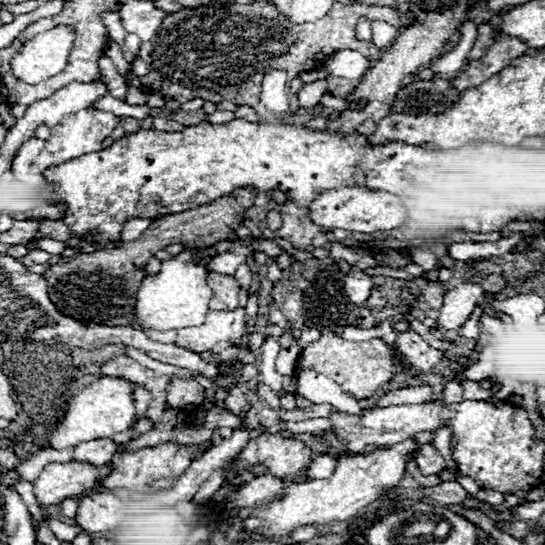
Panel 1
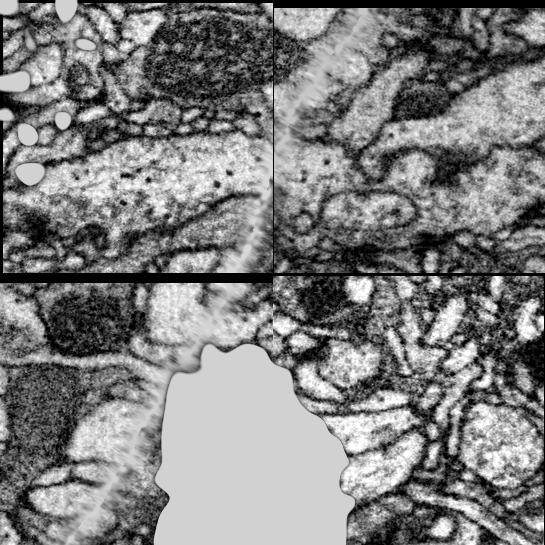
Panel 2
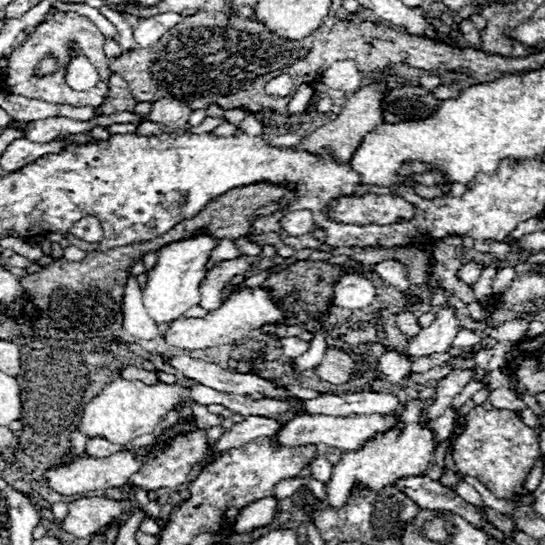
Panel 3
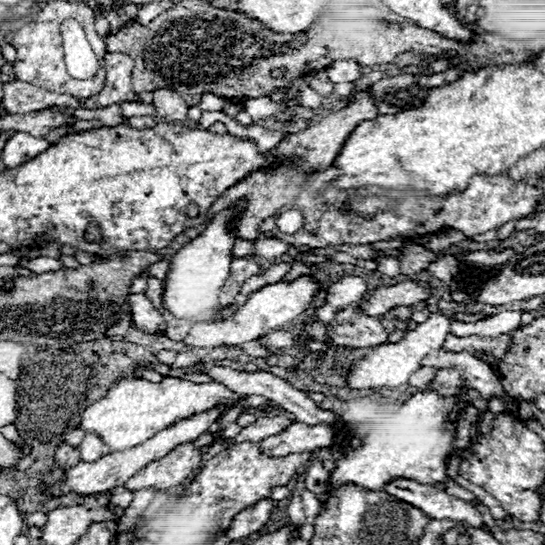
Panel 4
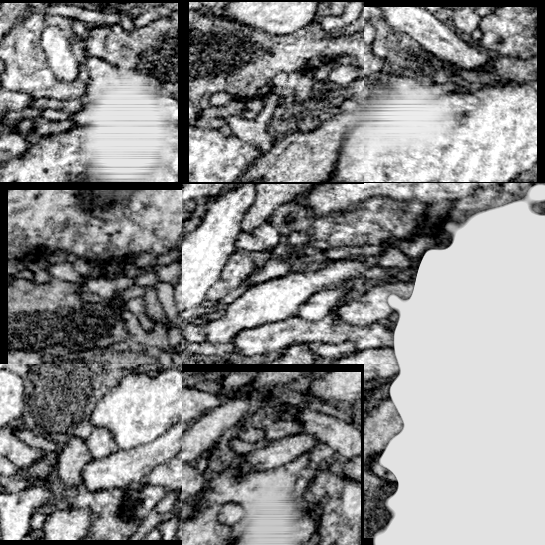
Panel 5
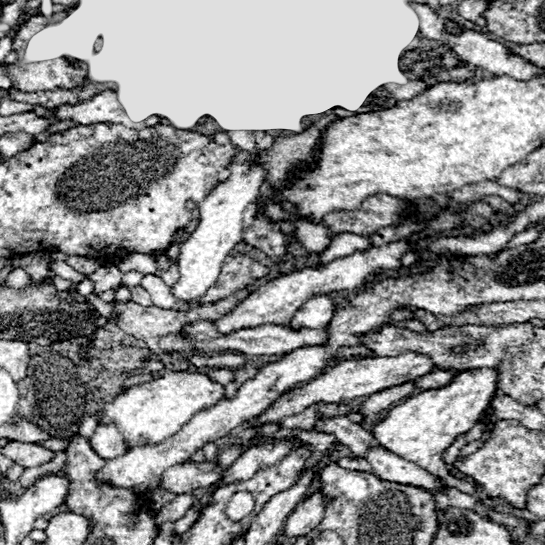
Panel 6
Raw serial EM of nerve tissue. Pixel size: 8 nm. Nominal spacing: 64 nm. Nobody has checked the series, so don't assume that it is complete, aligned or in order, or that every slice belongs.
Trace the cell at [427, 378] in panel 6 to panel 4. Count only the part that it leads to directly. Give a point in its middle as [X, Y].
[445, 383]

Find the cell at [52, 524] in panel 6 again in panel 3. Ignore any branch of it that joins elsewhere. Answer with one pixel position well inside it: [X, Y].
[86, 517]

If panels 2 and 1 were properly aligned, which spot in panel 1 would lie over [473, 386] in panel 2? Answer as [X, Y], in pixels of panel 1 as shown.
[474, 388]

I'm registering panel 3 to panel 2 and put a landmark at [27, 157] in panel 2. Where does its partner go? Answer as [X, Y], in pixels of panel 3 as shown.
[24, 152]

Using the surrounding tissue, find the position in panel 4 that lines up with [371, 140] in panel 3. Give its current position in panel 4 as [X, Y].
[367, 132]

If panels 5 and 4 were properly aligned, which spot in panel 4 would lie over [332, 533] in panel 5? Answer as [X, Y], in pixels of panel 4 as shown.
[325, 531]

